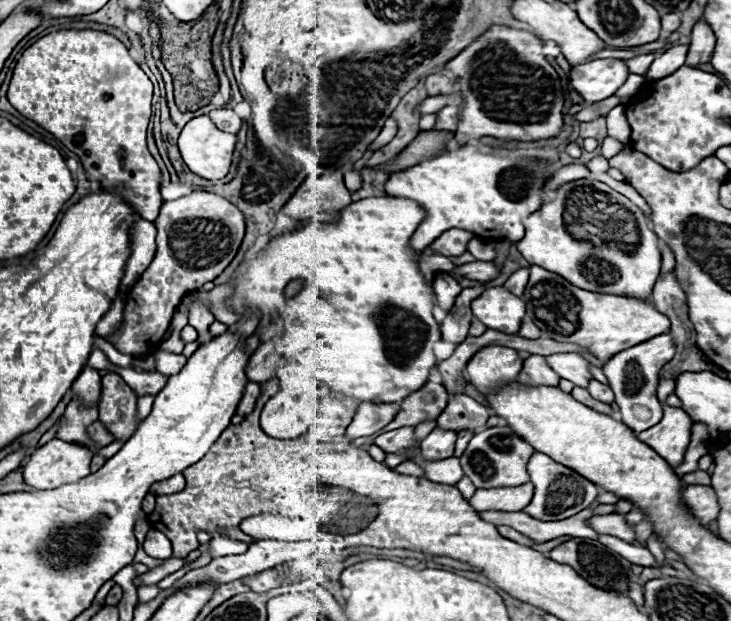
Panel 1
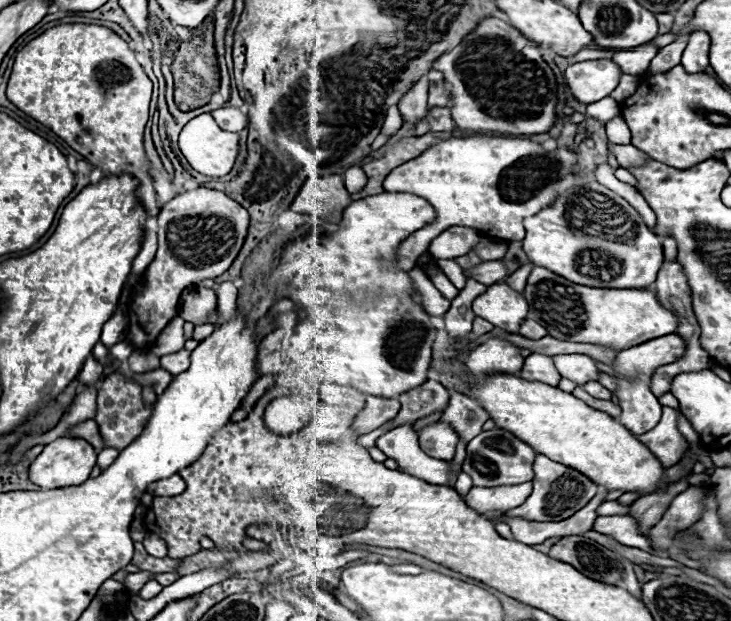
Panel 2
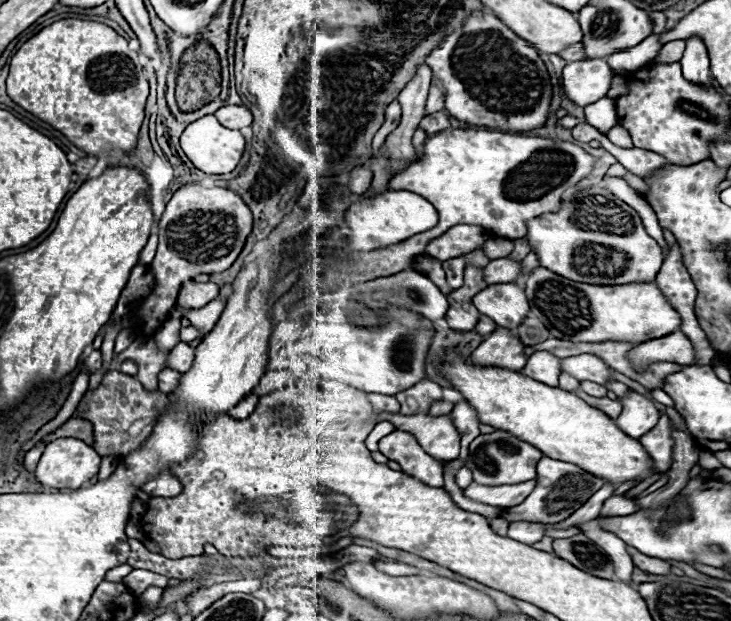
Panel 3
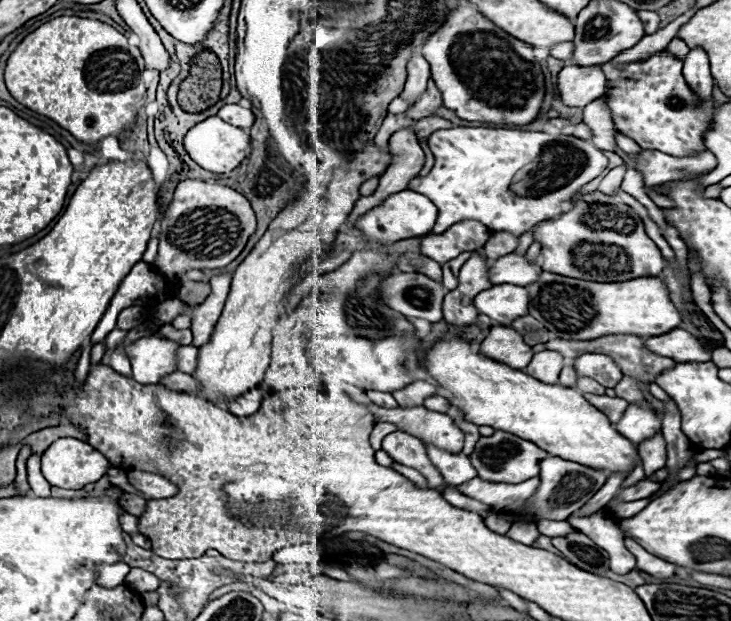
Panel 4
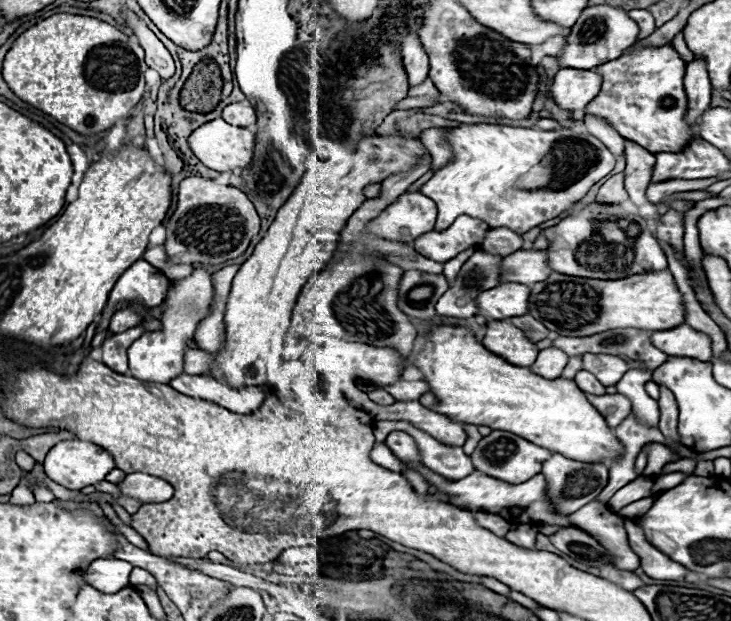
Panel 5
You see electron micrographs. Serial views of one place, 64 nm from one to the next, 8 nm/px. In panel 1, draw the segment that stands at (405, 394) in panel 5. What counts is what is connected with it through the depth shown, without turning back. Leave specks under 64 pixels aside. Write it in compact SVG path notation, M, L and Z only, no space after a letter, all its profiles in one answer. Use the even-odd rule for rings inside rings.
M426 382L420 390L402 400L400 412L386 428L396 430L402 426L418 426L424 420L434 420L448 404L448 394L442 384Z

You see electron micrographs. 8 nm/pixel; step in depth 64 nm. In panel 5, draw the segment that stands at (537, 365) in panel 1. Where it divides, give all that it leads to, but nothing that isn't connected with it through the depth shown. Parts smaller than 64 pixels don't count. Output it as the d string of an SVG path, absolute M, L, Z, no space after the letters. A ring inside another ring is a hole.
M550 346L550 348L544 348L544 350L538 352L538 358L536 358L536 362L530 366L530 370L532 370L534 374L542 376L542 378L556 380L556 378L560 378L560 374L562 374L566 362L568 362L568 356L566 356L562 350Z

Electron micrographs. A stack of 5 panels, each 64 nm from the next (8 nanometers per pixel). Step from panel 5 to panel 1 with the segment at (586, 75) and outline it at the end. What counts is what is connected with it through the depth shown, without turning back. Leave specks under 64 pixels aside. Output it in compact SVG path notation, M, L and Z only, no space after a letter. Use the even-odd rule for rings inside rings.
M600 58L580 66L572 66L572 86L586 102L600 102L616 94L628 78L628 66L618 58Z

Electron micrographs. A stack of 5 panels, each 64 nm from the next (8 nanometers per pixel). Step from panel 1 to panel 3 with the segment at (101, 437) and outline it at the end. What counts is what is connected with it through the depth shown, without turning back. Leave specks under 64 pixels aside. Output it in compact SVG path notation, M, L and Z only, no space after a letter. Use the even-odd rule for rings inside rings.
M70 418L58 430L54 430L52 434L48 434L48 440L56 440L56 438L62 438L62 436L80 438L86 444L94 446L94 430L92 430L92 424L88 420L82 420L82 418Z

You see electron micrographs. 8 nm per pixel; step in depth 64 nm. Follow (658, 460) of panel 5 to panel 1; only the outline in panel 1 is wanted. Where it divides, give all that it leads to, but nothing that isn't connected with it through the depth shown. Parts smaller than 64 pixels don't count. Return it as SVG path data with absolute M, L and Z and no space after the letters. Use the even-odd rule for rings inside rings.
M664 406L662 420L656 426L640 432L638 438L652 446L670 466L680 466L690 444L692 424L694 422L682 408Z

